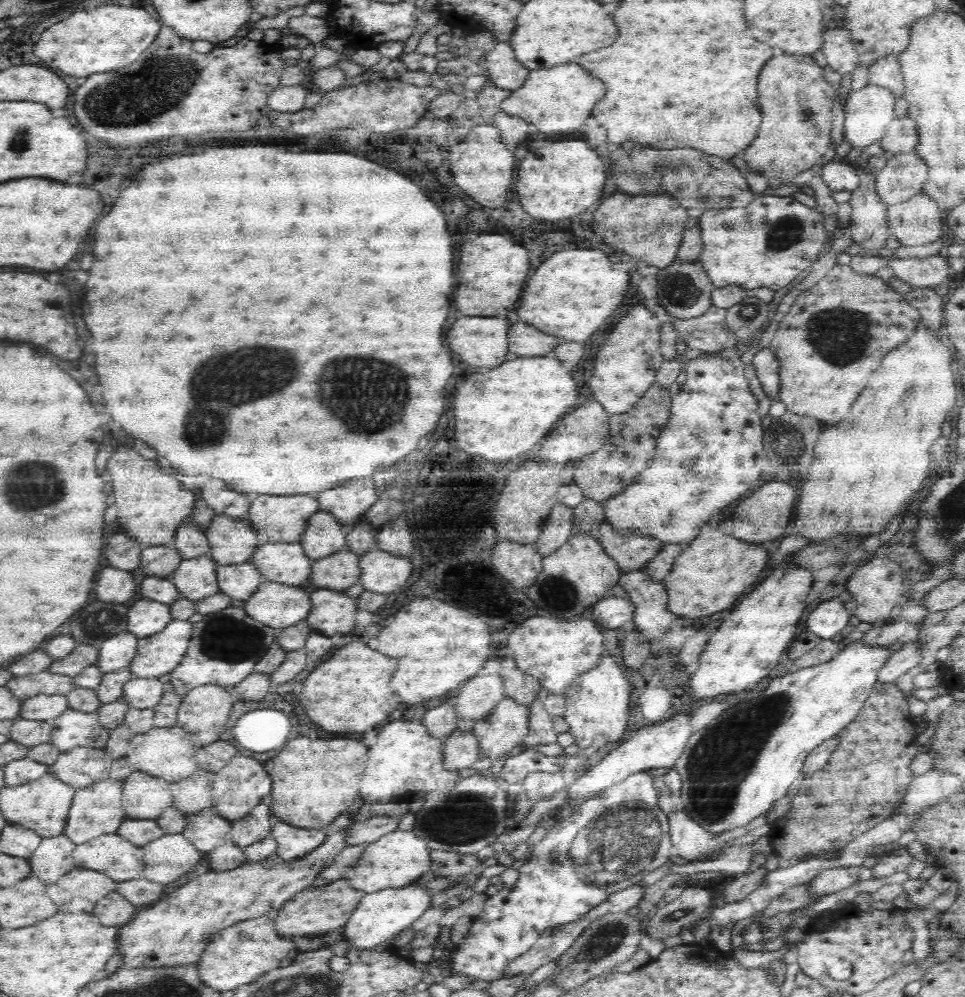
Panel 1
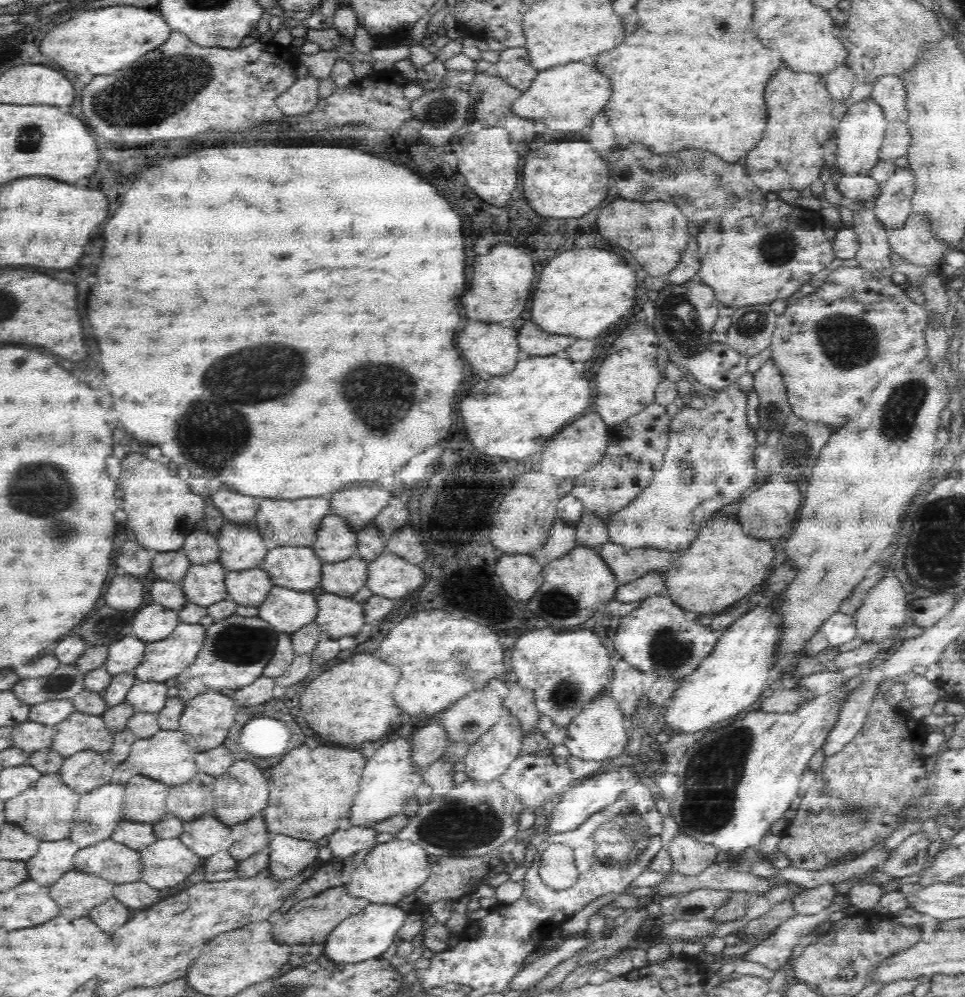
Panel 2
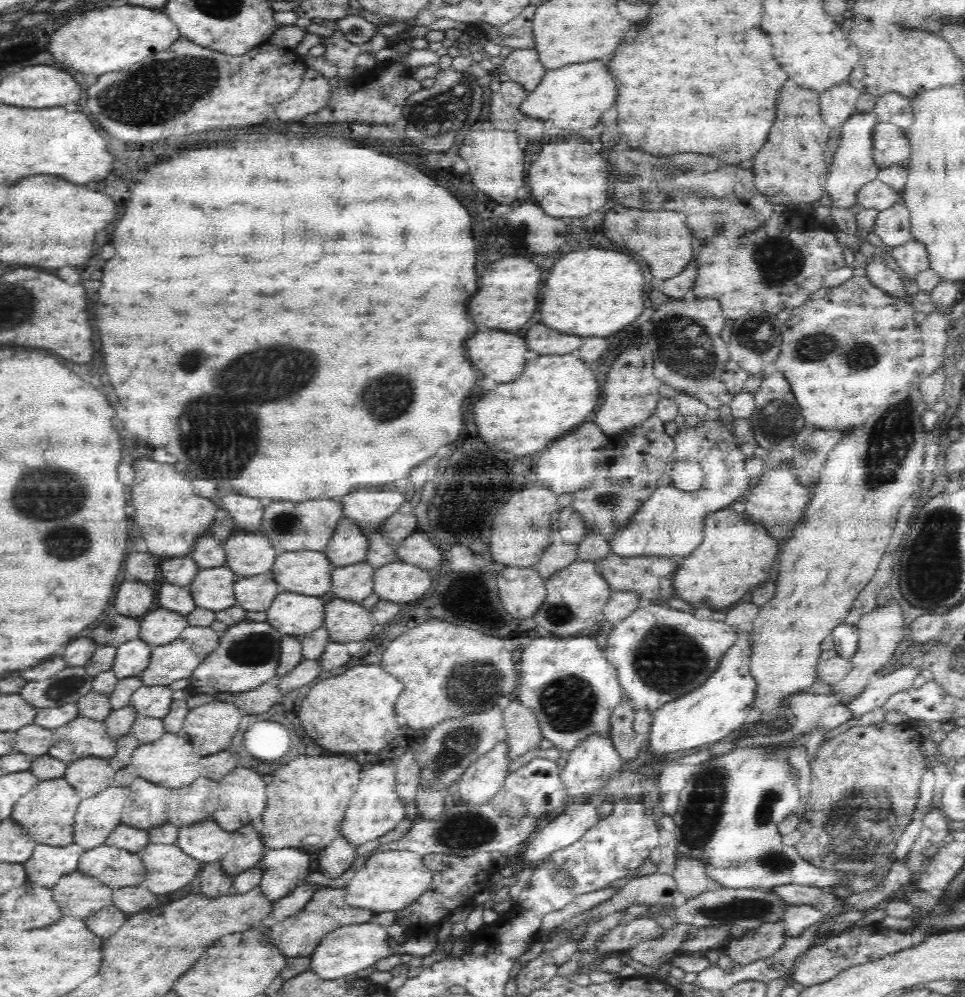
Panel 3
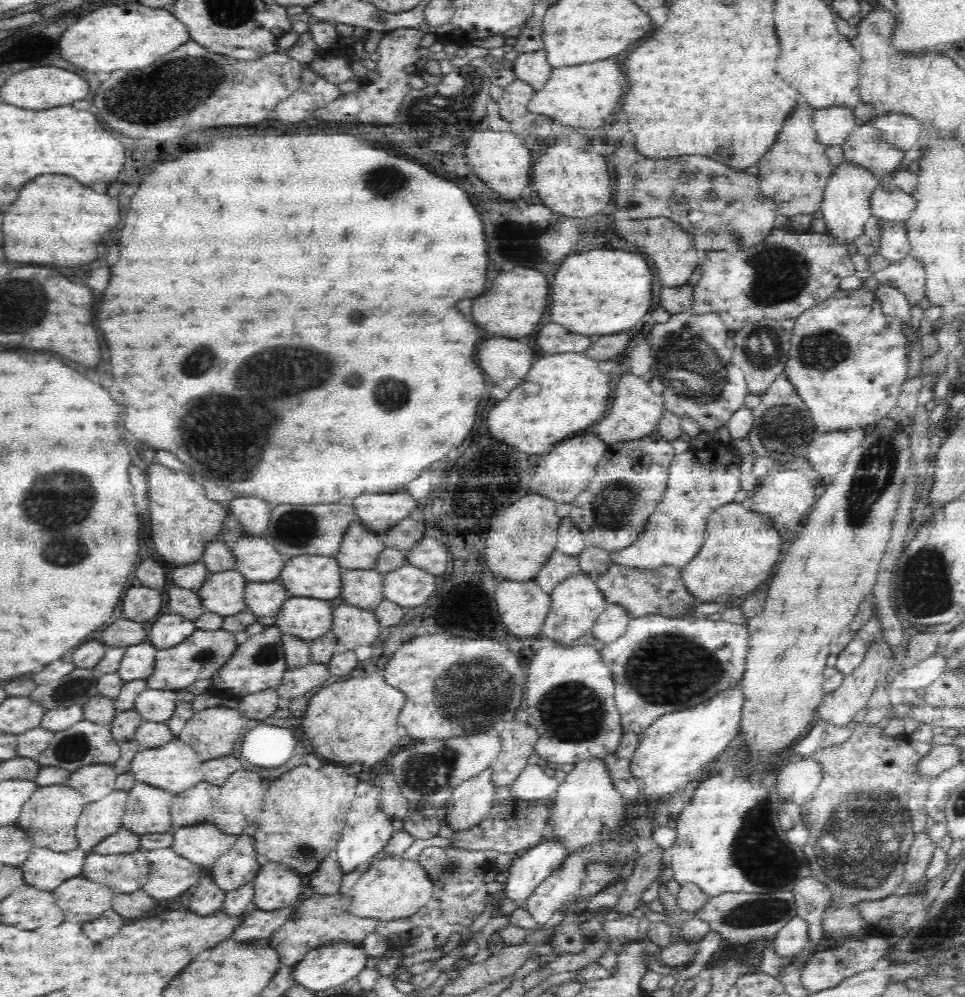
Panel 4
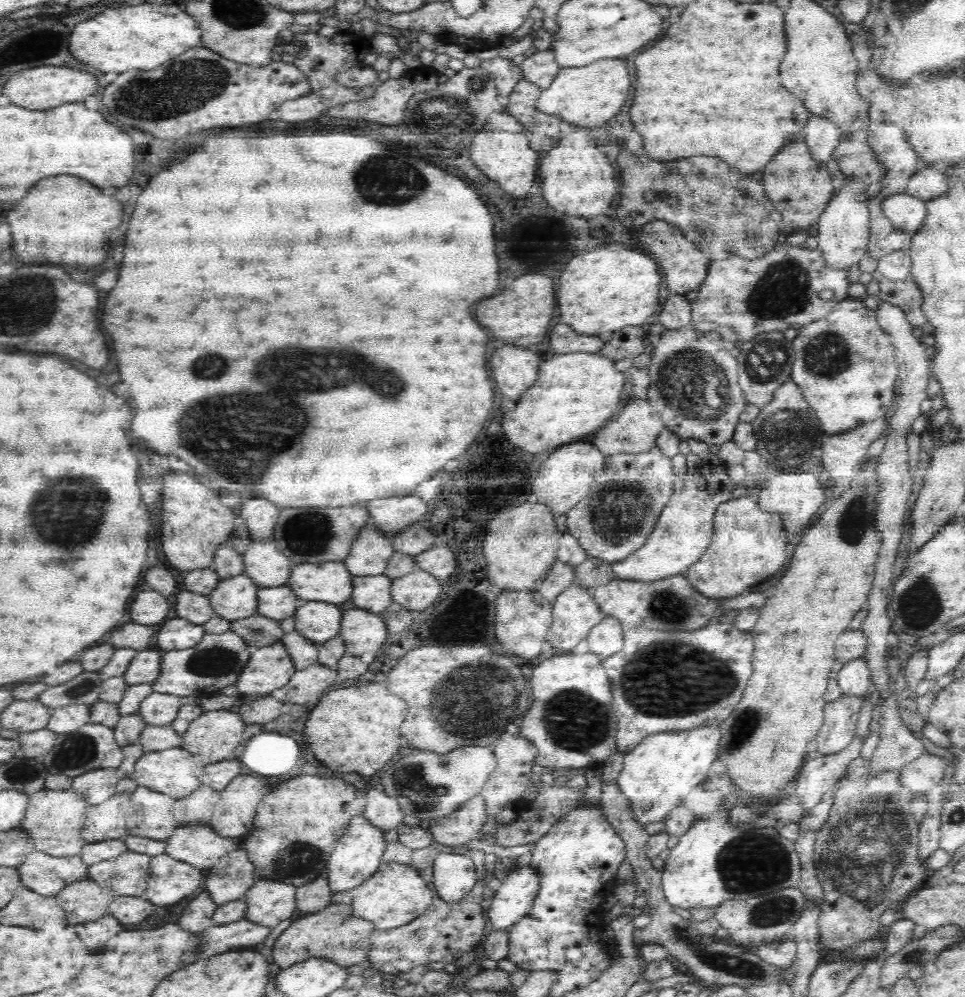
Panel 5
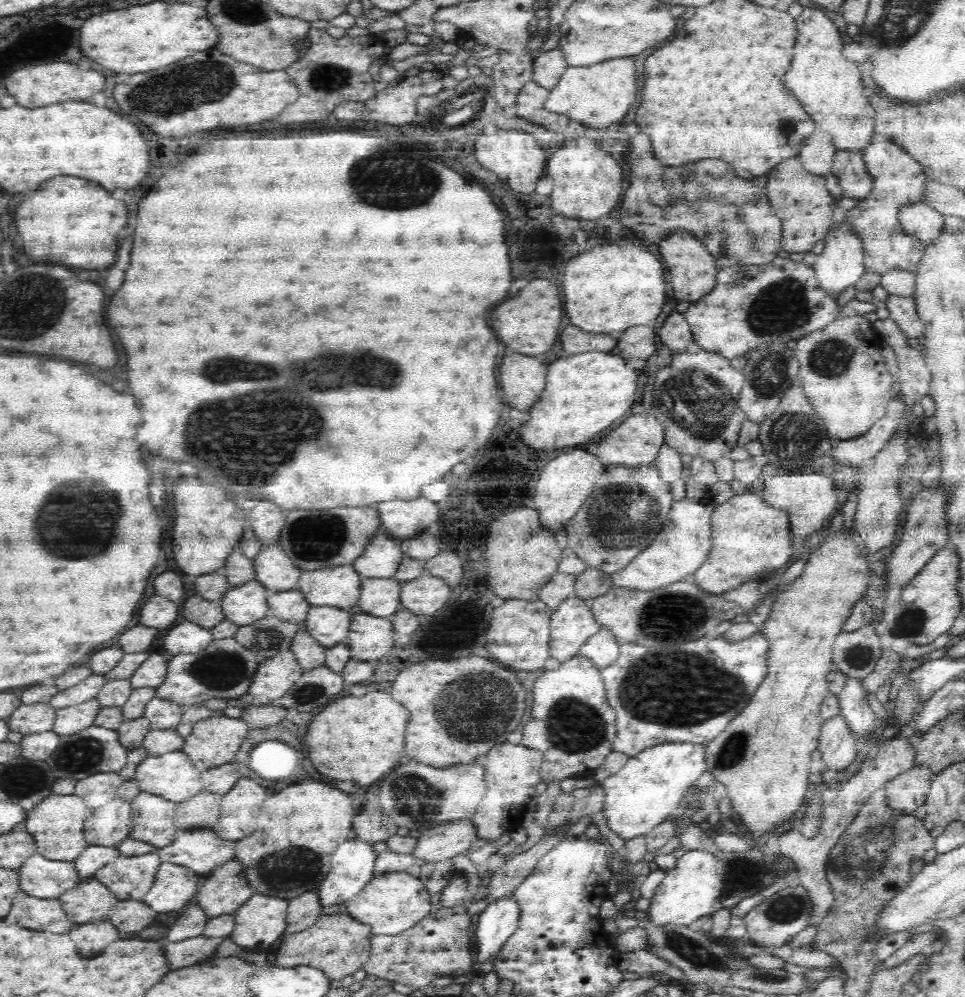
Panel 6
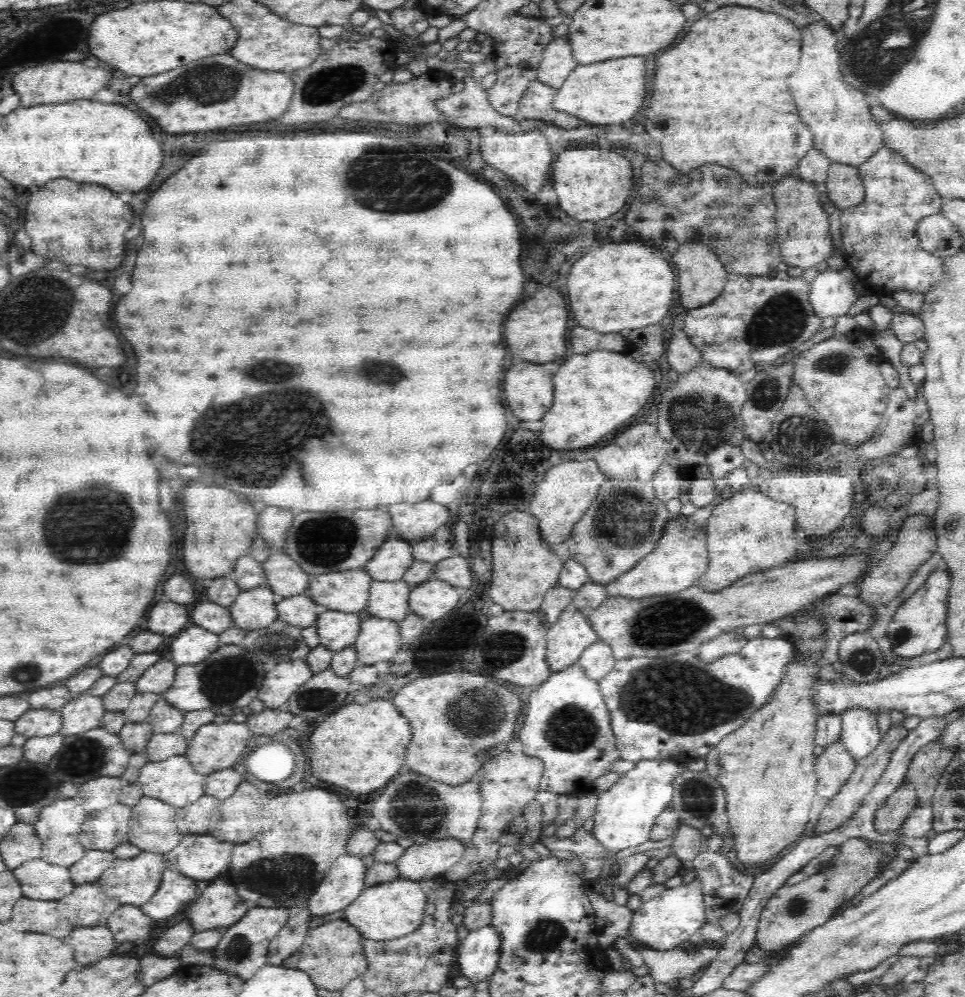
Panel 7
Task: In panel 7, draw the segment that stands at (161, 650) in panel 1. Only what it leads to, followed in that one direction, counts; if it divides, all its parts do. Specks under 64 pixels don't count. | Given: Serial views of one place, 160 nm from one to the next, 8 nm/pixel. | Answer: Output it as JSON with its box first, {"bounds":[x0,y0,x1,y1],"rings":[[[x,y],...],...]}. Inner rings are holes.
{"bounds":[160,644,264,712],"rings":[[[222,644],[200,662],[176,665],[172,684],[160,694],[183,712],[204,708],[215,710],[225,704],[236,711],[244,709],[257,697],[264,674],[263,665],[250,651],[238,644]]]}

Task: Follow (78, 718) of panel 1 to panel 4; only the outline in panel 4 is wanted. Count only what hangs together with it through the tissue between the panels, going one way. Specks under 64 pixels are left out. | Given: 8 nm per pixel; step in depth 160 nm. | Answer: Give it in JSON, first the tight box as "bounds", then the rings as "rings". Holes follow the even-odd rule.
{"bounds":[34,718,120,771],"rings":[[[83,718],[71,727],[53,732],[50,746],[34,759],[42,766],[58,766],[74,771],[88,764],[116,762],[120,754],[119,743],[112,738],[109,724],[96,724]]]}

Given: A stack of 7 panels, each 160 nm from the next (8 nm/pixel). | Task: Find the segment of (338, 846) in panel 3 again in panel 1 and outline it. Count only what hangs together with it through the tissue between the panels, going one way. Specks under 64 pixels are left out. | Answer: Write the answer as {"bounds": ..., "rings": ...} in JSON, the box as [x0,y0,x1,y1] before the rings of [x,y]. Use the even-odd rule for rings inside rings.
{"bounds":[348,814,400,846],"rings":[[[382,814],[371,816],[368,820],[351,825],[352,838],[348,840],[348,846],[355,846],[361,843],[368,844],[385,836],[388,832],[393,832],[400,824],[400,816],[391,814]]]}

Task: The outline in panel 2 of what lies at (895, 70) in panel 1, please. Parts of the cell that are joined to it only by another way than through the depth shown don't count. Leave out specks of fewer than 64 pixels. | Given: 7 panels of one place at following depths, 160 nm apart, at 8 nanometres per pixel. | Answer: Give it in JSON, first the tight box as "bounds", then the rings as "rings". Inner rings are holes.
{"bounds":[871,72,908,120],"rings":[[[882,72],[880,76],[876,76],[872,86],[871,96],[883,105],[884,112],[888,112],[890,120],[906,120],[908,118],[907,90],[900,74]]]}

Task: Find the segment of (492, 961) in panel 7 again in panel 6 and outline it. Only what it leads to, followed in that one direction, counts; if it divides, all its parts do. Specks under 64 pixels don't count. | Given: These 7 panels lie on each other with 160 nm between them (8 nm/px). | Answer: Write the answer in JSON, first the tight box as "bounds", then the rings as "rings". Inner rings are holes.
{"bounds":[475,890,522,963],"rings":[[[514,890],[502,894],[496,901],[488,904],[476,925],[475,935],[478,944],[476,961],[483,963],[502,948],[502,944],[519,927],[520,916],[522,907],[515,897]]]}

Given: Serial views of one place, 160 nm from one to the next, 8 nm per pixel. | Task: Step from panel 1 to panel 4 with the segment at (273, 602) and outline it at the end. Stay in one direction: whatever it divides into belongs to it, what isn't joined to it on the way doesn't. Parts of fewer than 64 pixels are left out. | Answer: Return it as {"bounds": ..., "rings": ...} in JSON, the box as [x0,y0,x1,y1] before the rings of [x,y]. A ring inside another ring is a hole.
{"bounds":[274,595,332,641],"rings":[[[289,595],[275,614],[274,626],[283,635],[310,641],[331,630],[332,611],[330,600]]]}

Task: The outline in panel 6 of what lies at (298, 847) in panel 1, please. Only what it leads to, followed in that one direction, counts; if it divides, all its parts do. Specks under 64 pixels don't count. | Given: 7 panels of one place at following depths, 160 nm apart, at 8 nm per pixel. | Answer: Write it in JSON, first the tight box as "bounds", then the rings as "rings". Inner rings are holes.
{"bounds":[232,892,290,951],"rings":[[[261,892],[237,910],[232,940],[257,951],[268,948],[285,932],[290,900]]]}

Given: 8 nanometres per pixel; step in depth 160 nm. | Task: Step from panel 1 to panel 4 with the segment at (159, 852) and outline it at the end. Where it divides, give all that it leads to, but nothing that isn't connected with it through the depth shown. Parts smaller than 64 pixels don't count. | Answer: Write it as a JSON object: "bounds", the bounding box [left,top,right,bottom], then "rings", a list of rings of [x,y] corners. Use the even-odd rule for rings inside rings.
{"bounds":[141,847,201,901],"rings":[[[171,847],[158,849],[142,848],[141,852],[146,856],[150,868],[150,877],[143,889],[158,901],[166,901],[178,897],[186,889],[200,881],[201,866],[176,853],[176,850]]]}

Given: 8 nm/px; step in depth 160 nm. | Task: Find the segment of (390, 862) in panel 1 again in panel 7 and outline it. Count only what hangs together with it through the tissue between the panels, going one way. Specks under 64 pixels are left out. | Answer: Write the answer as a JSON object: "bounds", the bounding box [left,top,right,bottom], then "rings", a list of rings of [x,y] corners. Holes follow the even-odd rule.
{"bounds":[344,877,427,940],"rings":[[[399,877],[366,887],[357,900],[344,908],[344,917],[350,924],[356,925],[365,938],[390,940],[414,932],[424,920],[427,897],[420,886],[422,882]]]}

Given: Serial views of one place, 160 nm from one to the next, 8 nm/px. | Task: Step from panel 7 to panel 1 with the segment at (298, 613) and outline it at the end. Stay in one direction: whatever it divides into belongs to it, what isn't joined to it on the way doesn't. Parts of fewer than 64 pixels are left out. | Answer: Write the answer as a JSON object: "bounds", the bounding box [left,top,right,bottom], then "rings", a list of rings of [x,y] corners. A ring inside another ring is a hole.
{"bounds":[214,560,264,601],"rings":[[[250,560],[240,564],[217,565],[214,570],[219,592],[226,593],[232,599],[245,601],[264,580],[256,565]]]}

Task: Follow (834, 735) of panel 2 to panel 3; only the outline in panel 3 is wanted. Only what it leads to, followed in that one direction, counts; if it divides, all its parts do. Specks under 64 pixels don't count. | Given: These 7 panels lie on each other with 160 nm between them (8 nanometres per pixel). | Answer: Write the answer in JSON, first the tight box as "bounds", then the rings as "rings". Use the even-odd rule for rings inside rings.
{"bounds":[844,665,920,721],"rings":[[[898,665],[889,671],[872,675],[858,694],[848,697],[844,702],[845,710],[850,713],[848,721],[857,721],[864,713],[883,706],[893,694],[910,688],[920,670],[919,665]]]}

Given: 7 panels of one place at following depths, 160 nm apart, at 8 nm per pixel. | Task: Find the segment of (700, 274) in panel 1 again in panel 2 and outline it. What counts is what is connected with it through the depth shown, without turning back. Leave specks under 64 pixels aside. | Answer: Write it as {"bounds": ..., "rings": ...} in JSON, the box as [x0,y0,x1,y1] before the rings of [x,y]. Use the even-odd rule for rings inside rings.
{"bounds":[652,275,749,391],"rings":[[[698,275],[686,280],[686,282],[666,281],[664,287],[658,292],[656,302],[658,302],[656,314],[652,318],[656,324],[656,334],[660,336],[660,344],[671,352],[669,360],[678,363],[678,366],[686,371],[697,387],[704,391],[724,389],[729,382],[736,381],[738,376],[747,372],[749,357],[746,353],[729,347],[727,342],[724,344],[710,343],[710,339],[707,338],[712,324],[717,320],[721,302],[716,298],[714,289],[710,285],[704,284]]]}

